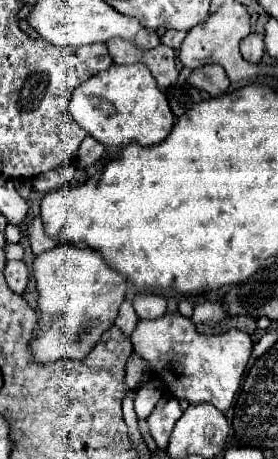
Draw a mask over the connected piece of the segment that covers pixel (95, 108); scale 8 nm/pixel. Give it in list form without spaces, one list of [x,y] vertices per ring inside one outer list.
[[[112,64],[110,70],[82,82],[72,94],[70,114],[78,126],[106,146],[126,146],[132,142],[140,146],[156,146],[174,126],[174,114],[168,100],[158,90],[154,76],[144,64]]]

